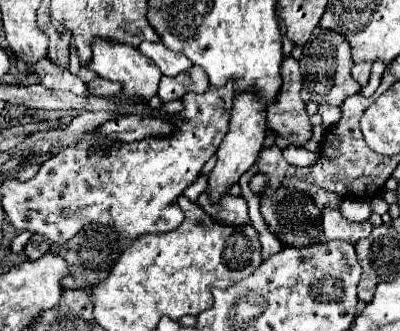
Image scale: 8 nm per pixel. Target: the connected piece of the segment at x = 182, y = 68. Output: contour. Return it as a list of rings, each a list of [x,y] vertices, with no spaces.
[[[141,42],[139,52],[151,58],[165,76],[177,76],[179,72],[187,72],[193,66],[187,56],[171,52],[161,42]]]

